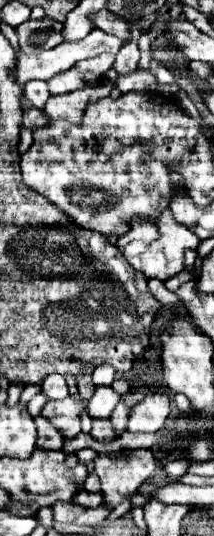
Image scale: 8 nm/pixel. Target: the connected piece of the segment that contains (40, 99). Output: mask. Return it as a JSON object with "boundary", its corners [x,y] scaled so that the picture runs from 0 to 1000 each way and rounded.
{"boundary":[[[150,151],[121,159],[121,181],[131,188],[178,200],[178,203],[206,203],[224,181],[234,181],[234,170],[224,170],[224,159],[215,151]]]}

